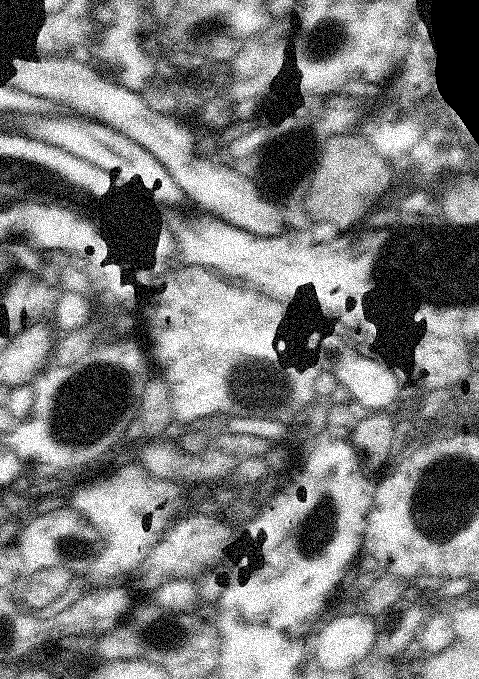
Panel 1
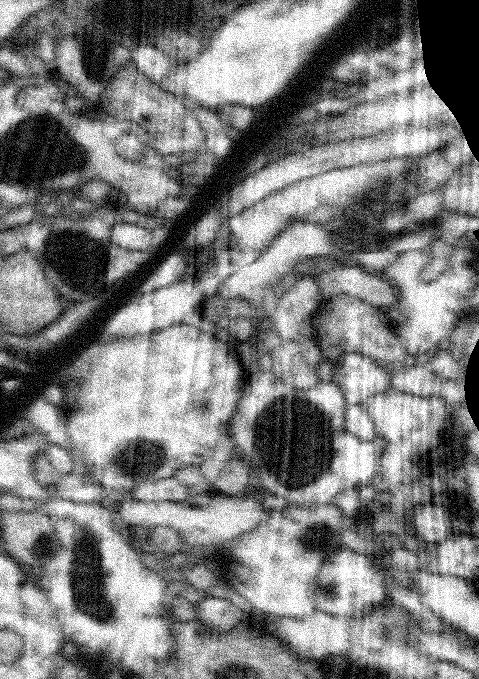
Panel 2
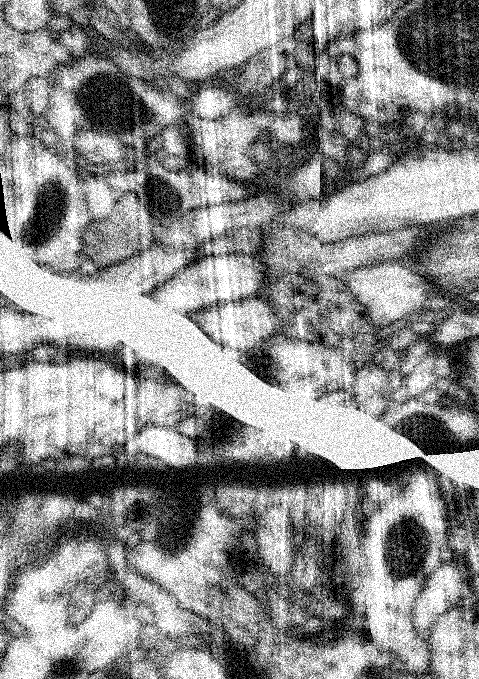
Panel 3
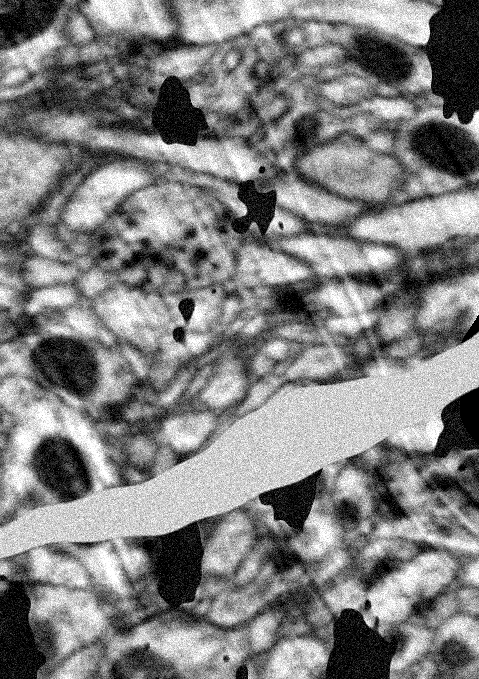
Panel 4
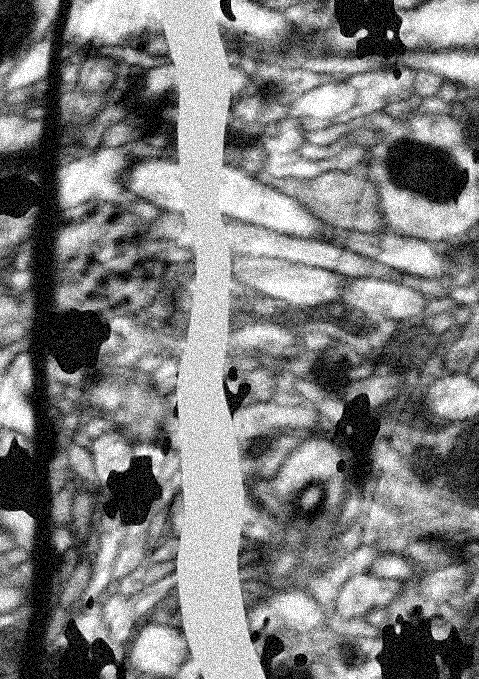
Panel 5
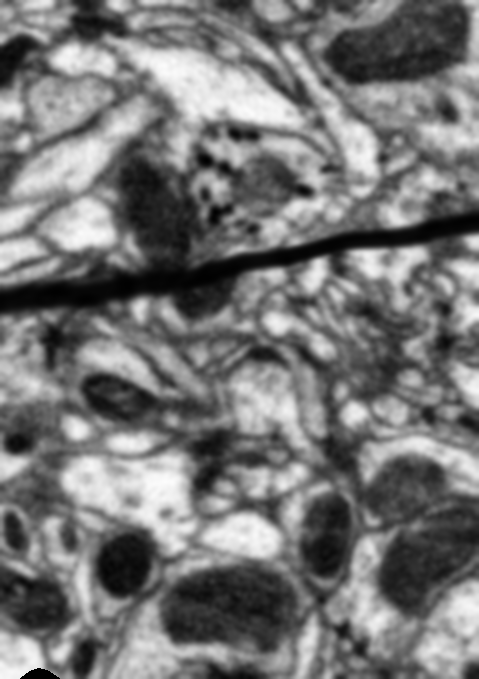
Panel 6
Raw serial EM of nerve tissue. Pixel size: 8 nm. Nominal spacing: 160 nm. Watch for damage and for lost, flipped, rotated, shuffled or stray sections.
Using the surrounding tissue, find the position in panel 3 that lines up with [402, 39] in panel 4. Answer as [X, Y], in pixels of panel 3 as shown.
[82, 70]

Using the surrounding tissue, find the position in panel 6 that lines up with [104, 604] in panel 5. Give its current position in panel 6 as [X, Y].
[283, 457]

